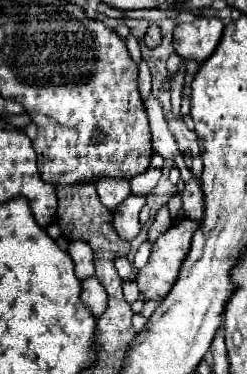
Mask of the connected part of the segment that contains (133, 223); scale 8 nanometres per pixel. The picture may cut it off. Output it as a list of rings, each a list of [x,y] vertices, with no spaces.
[[[129,195],[121,205],[117,205],[113,209],[113,225],[121,239],[131,241],[139,235],[139,231],[141,231],[139,213],[141,213],[143,205],[145,205],[145,197]]]

